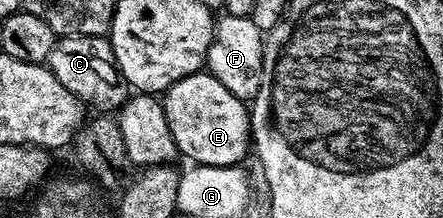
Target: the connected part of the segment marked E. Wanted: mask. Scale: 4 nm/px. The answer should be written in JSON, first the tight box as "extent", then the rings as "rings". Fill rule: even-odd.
{"extent":[160,71,252,165],"rings":[[[199,71],[188,75],[184,79],[180,79],[176,83],[172,83],[172,87],[161,94],[160,100],[164,107],[164,119],[168,119],[168,131],[172,131],[172,139],[176,139],[176,147],[179,154],[183,158],[191,157],[189,160],[196,165],[238,165],[246,157],[246,152],[252,149],[252,130],[250,127],[250,109],[247,102],[241,101],[236,95],[232,95],[232,91],[228,91],[228,87],[224,87],[224,83],[220,83],[220,79],[216,79],[208,71]]]}

